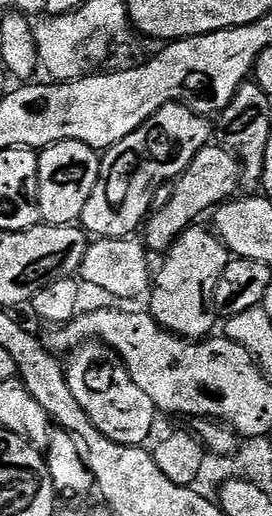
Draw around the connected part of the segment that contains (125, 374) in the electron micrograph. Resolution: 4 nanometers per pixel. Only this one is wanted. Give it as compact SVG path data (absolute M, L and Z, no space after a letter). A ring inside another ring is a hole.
M88 342L74 349L69 359L71 361L65 364L69 390L73 390L73 398L81 402L81 410L85 410L89 422L93 422L93 426L113 442L125 446L146 445L155 428L157 409L153 398L133 382L126 364L117 353L106 344Z

